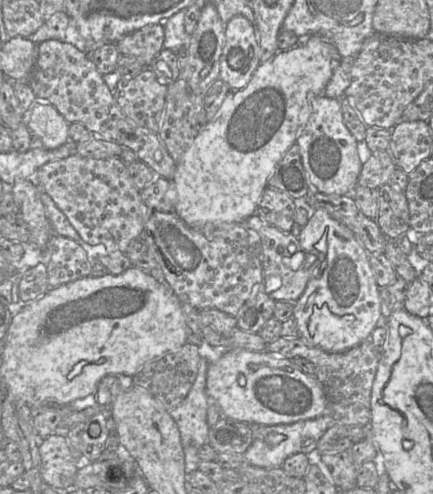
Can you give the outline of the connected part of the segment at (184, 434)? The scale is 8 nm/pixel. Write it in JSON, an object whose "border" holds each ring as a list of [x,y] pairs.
{"border":[[[205,358],[200,359],[196,379],[187,396],[178,406],[168,410],[180,432],[187,474],[198,470],[201,461],[198,451],[203,444],[208,443],[209,426],[206,421],[208,364]]]}

